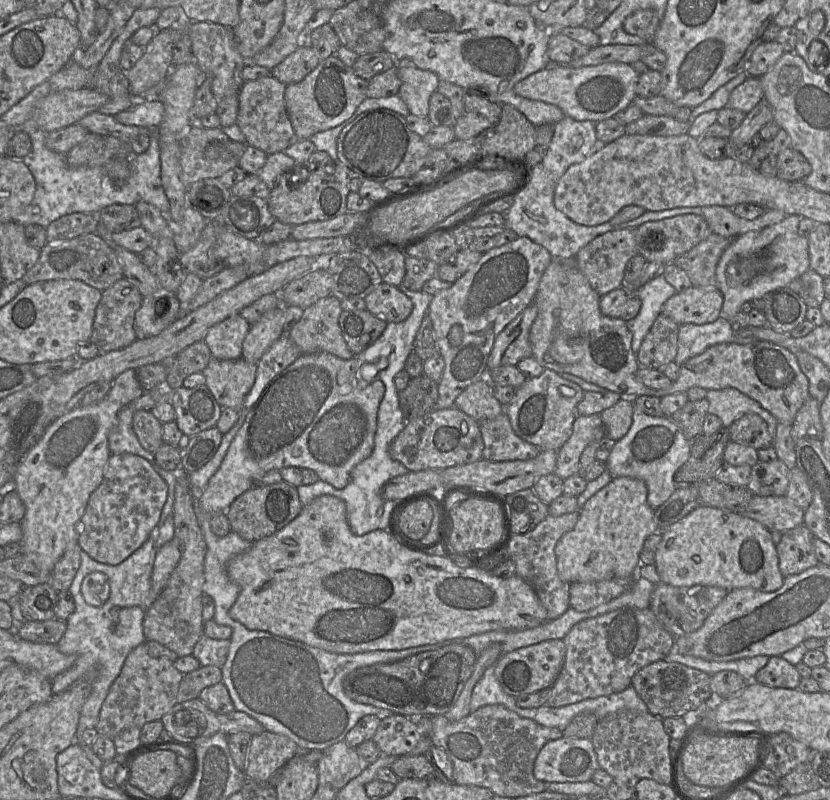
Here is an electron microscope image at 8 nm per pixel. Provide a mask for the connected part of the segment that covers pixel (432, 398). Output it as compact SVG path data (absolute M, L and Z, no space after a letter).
M424 374L411 378L407 386L398 392L398 397L399 406L406 420L422 417L435 409L439 397L438 382Z

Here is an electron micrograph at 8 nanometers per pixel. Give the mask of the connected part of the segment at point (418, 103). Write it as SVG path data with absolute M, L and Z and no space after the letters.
M414 65L397 67L401 87L398 95L407 105L410 114L427 117L429 99L437 91L439 78L431 71L422 70Z

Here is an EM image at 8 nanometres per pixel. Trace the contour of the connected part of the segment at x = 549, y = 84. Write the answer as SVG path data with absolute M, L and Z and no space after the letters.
M604 63L572 68L567 65L549 66L531 74L514 86L514 92L524 98L543 101L559 107L565 116L577 121L593 121L614 117L633 103L639 74L629 64Z

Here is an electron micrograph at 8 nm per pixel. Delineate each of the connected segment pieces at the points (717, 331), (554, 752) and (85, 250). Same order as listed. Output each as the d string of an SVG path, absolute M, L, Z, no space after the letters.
M724 317L703 325L679 325L677 354L674 362L682 365L688 359L703 353L707 348L723 343L732 343L736 332Z
M563 736L541 748L533 774L544 782L585 782L598 768L591 739Z
M85 234L73 239L47 243L40 249L36 264L21 278L26 285L49 280L80 280L100 291L124 278L115 251L98 234Z

